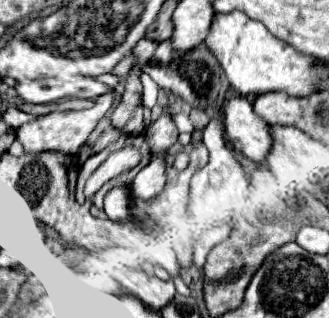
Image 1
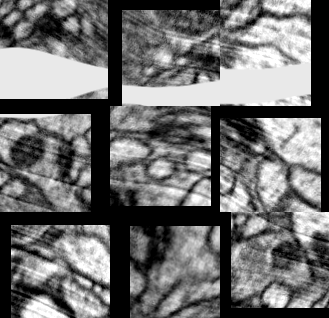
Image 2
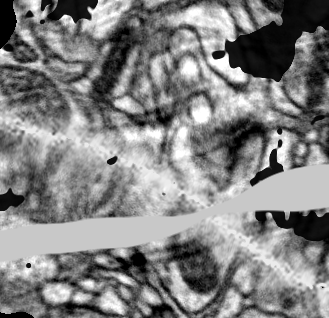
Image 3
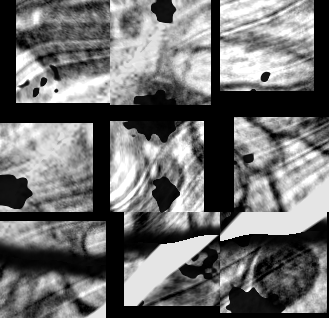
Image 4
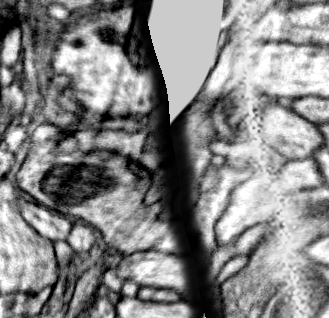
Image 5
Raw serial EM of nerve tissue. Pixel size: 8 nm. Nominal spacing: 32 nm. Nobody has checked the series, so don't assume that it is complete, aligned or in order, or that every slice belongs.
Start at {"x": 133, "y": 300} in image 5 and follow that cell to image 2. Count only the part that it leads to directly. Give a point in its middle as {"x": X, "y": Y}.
{"x": 82, "y": 305}

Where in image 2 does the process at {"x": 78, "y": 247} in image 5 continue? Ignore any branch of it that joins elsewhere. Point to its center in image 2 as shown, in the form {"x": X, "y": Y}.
{"x": 16, "y": 188}

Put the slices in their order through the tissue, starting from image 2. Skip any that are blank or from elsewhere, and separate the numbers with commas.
2, 3, 1, 4, 5

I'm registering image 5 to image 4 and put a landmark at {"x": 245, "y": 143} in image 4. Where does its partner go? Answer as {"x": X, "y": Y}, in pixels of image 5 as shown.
{"x": 282, "y": 135}

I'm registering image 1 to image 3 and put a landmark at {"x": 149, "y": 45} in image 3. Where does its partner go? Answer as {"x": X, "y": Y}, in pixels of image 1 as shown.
{"x": 194, "y": 113}

